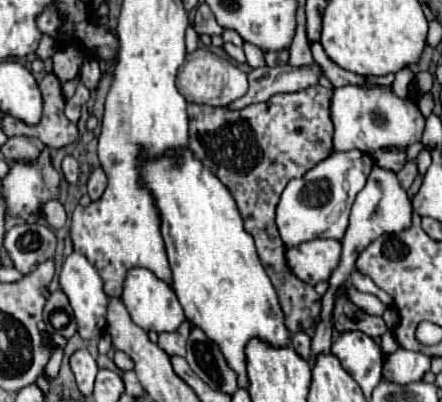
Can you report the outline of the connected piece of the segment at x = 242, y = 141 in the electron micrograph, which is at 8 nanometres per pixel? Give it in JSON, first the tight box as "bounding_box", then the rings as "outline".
{"bounding_box":[188,85,332,333],"outline":[[[314,85],[296,93],[274,95],[266,103],[248,105],[236,113],[228,107],[188,105],[190,149],[194,157],[208,167],[236,199],[244,229],[254,237],[258,257],[278,291],[290,333],[306,331],[318,323],[322,297],[312,285],[294,277],[288,267],[286,247],[274,223],[276,205],[290,179],[302,177],[308,169],[332,153],[330,99],[330,89]]]}

